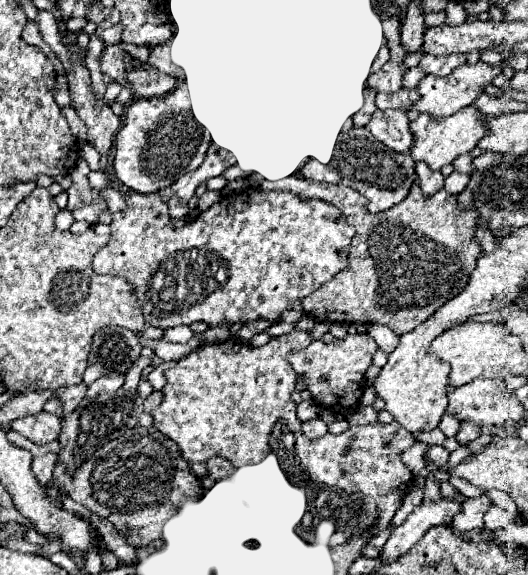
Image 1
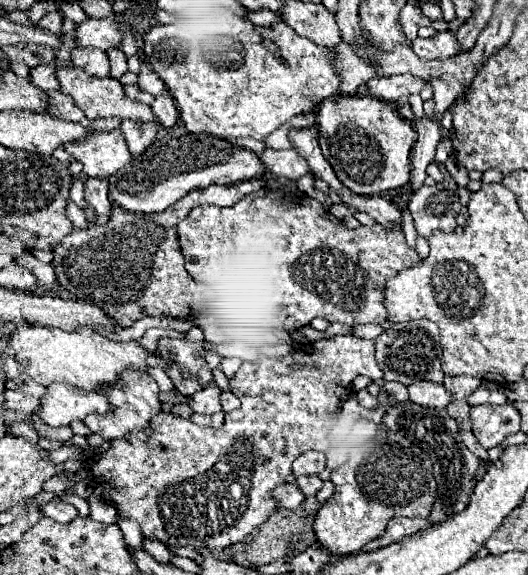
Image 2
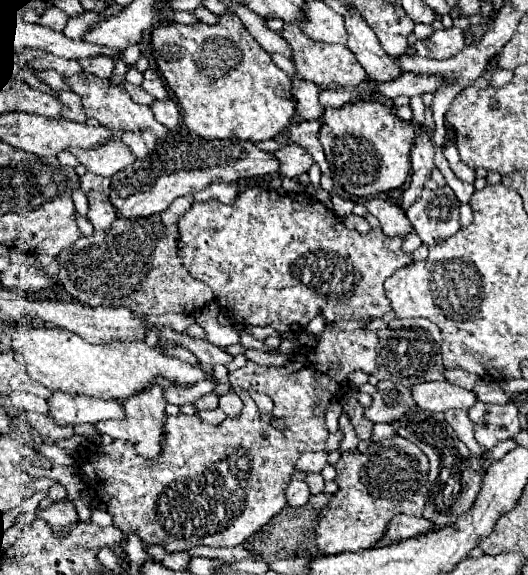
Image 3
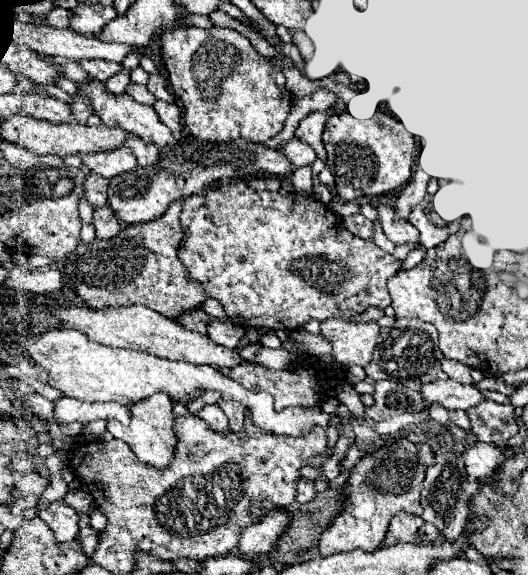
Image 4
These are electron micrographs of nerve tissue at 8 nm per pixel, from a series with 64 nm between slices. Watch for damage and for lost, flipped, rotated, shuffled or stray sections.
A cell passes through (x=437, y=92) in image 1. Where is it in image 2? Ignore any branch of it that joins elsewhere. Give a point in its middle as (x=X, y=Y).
(x=103, y=98)

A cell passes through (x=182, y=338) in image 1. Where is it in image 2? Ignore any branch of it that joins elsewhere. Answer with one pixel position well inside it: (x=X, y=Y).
(x=371, y=331)

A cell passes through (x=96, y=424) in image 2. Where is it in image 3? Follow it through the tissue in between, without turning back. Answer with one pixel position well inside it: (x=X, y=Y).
(x=142, y=424)

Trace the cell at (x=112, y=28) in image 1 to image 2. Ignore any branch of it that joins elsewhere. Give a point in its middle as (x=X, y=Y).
(x=411, y=20)

